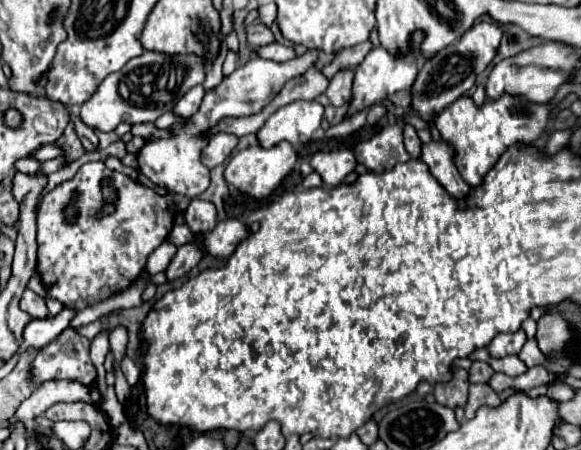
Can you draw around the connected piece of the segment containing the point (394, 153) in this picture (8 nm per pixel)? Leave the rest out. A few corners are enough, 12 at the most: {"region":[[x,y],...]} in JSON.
{"region":[[387,124],[355,146],[371,172],[407,162],[403,126]]}

